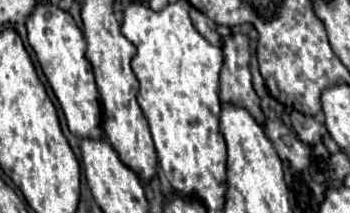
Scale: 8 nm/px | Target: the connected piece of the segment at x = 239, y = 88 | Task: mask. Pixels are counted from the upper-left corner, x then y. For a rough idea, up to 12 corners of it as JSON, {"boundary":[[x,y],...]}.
{"boundary":[[249,36],[223,38],[219,98],[263,112],[251,84]]}

